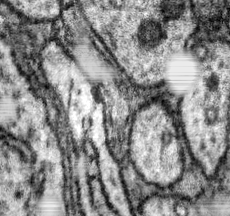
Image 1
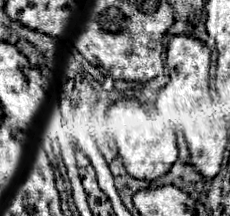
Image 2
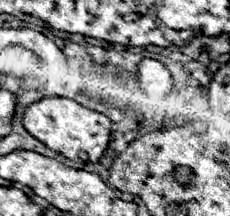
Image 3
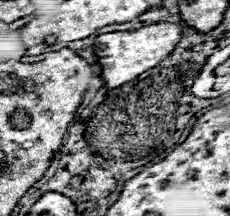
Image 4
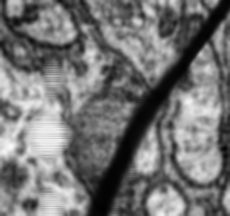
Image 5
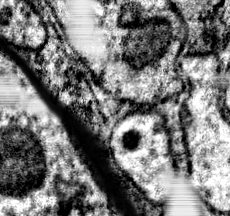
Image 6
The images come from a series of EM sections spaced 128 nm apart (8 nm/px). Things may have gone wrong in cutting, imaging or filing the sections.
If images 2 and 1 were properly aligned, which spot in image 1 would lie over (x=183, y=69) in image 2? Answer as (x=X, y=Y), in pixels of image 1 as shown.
(x=208, y=70)

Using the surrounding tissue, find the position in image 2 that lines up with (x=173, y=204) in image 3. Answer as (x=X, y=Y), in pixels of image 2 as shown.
(x=146, y=11)

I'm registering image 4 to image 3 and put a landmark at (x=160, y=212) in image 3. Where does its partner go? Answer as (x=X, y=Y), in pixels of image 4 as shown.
(x=12, y=70)

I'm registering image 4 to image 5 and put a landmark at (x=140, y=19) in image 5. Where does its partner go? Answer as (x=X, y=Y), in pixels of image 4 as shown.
(x=21, y=152)

